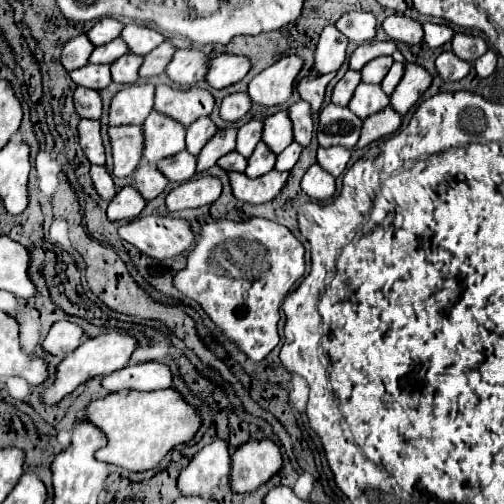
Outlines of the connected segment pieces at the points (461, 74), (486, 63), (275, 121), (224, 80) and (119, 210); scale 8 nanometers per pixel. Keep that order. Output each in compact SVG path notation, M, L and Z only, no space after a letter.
M441 52L435 58L435 70L441 76L441 80L445 80L445 82L457 82L457 80L465 78L469 68L471 68L471 64L457 60L457 56L453 56L453 52Z
M487 50L481 58L477 58L475 62L475 72L479 78L487 78L493 74L495 70L495 64L497 64L497 54L493 50Z
M285 110L263 120L261 142L265 142L275 154L293 142L293 128L289 128L289 116L285 116Z
M219 54L209 60L205 82L211 88L225 88L235 82L239 82L249 72L249 60L245 56L233 56L233 54Z
M127 186L127 188L121 188L115 198L109 200L109 206L107 206L107 216L109 220L129 220L129 218L135 218L141 214L141 210L145 208L145 200L141 200L141 196L137 196L137 190Z

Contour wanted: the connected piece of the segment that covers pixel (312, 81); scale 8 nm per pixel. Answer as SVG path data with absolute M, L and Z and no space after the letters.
M333 72L329 74L311 74L311 76L305 76L297 82L297 92L301 96L301 100L309 102L311 104L311 112L319 112L321 110L321 104L323 104L323 96L325 96L325 88L327 84L333 80Z

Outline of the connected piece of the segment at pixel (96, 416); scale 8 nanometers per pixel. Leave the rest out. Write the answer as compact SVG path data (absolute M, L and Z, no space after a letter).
M171 388L157 392L125 390L109 394L107 398L93 400L81 418L99 428L107 438L107 444L95 452L95 458L105 464L121 466L129 472L155 468L171 448L189 442L201 426L201 418L195 408L185 404L181 394Z

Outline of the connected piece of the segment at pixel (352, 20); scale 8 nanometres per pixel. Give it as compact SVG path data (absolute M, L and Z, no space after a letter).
M349 12L335 22L335 28L347 36L349 42L369 42L375 38L375 16L363 12Z

